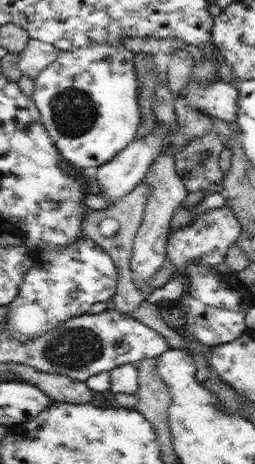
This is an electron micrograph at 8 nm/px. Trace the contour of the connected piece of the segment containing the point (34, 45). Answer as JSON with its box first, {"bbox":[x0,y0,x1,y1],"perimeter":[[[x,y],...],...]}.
{"bbox":[19,39,60,80],"perimeter":[[[29,39],[26,48],[19,52],[19,64],[22,74],[33,80],[42,73],[42,69],[52,64],[60,55],[60,49],[40,39]]]}

